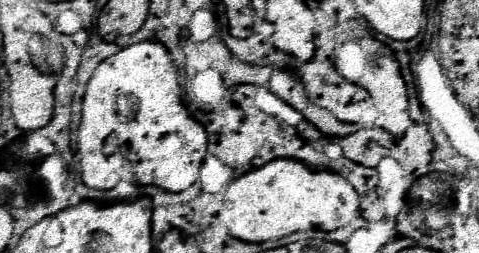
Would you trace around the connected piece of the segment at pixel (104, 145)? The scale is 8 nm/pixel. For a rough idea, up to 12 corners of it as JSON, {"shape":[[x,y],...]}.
{"shape":[[137,42],[87,82],[83,184],[183,192],[207,134],[171,54]]}

